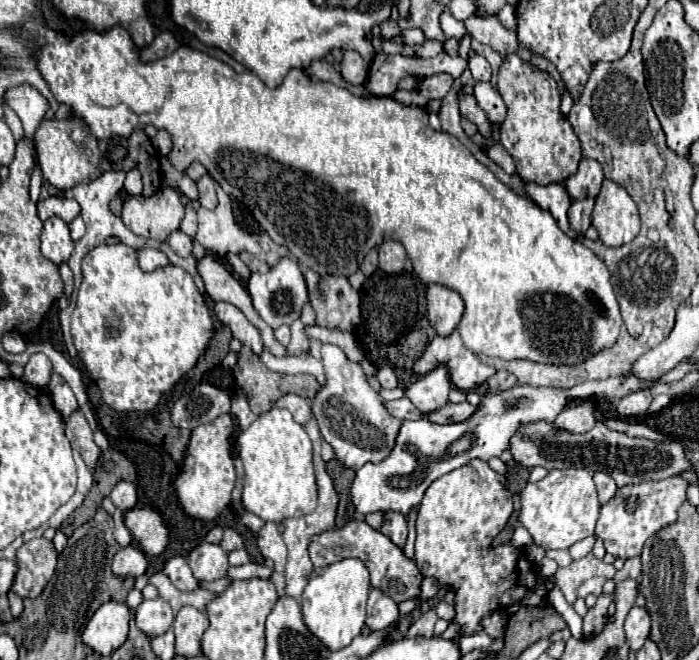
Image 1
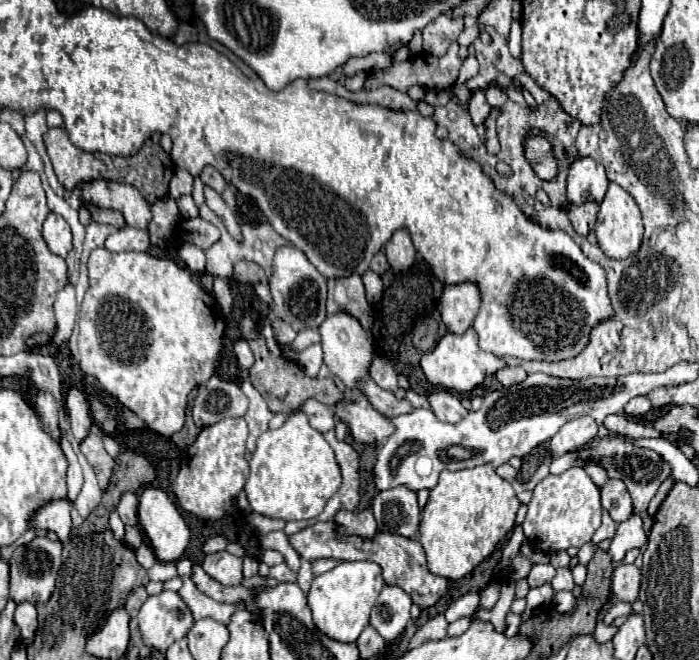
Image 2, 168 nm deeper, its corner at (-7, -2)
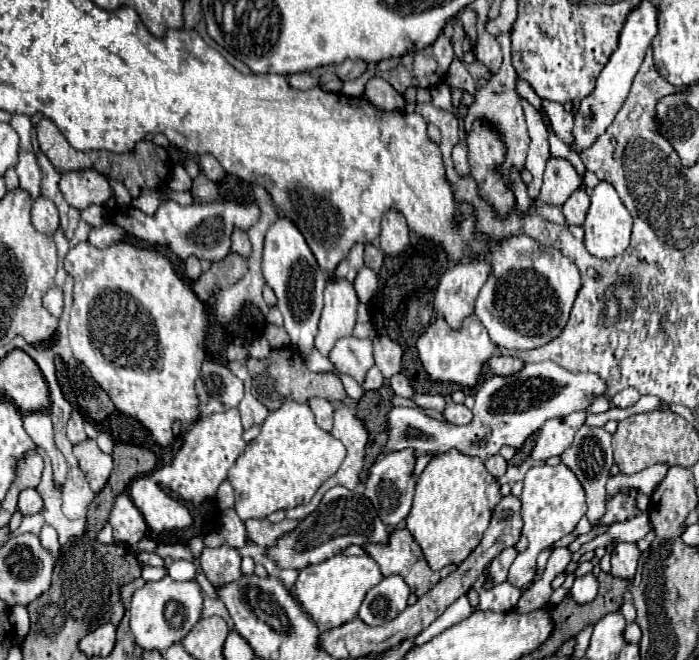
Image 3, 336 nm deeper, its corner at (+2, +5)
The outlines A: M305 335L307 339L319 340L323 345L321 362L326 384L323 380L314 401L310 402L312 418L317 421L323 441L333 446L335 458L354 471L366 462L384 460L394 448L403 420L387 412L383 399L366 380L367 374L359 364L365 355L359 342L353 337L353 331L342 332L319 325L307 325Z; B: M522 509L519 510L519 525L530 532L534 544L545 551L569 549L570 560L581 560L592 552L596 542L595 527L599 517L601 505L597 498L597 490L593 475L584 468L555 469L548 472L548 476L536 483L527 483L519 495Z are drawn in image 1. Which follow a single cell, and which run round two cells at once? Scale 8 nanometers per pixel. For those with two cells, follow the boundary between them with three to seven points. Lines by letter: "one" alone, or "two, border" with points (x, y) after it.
A: two, border (322, 344), (326, 342), (336, 344), (350, 359), (358, 363)
B: two, border (594, 535), (578, 539), (568, 548)

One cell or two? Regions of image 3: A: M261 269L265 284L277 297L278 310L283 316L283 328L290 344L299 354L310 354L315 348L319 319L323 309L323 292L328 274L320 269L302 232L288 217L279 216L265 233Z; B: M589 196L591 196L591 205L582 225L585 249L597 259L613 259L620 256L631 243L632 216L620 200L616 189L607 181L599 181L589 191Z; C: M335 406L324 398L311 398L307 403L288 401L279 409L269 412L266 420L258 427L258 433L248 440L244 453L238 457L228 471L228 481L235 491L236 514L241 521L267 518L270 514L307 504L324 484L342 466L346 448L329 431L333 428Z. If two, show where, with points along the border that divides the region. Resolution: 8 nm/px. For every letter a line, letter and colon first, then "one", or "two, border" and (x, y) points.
A: one
B: one
C: two, border (307, 403), (314, 420), (328, 431)

